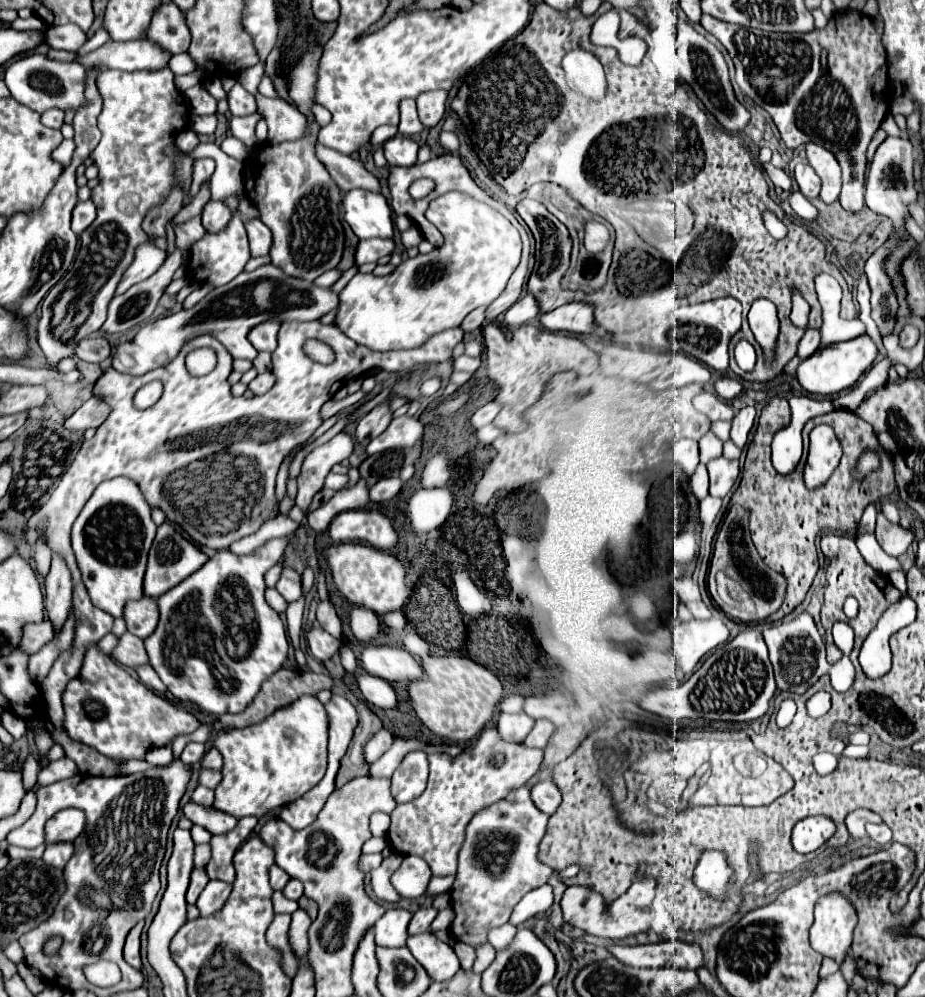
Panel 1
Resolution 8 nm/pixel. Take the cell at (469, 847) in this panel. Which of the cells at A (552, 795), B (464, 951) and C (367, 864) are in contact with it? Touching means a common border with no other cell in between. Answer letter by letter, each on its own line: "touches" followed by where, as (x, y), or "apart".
A: touches (535, 804)
B: touches (465, 943)
C: apart

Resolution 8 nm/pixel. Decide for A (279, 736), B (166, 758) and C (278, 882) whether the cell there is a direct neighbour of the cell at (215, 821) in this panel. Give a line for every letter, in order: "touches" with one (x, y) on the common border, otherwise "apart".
A: touches (225, 812)
B: apart
C: apart

